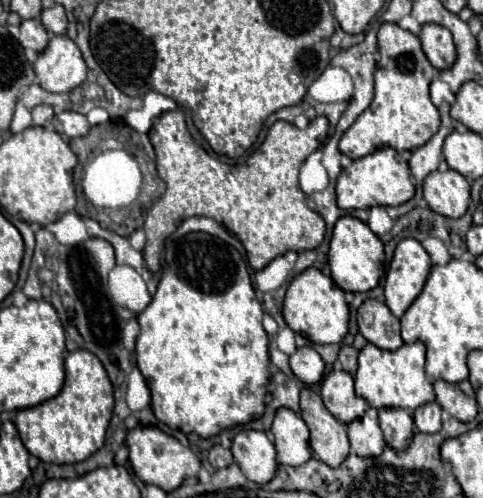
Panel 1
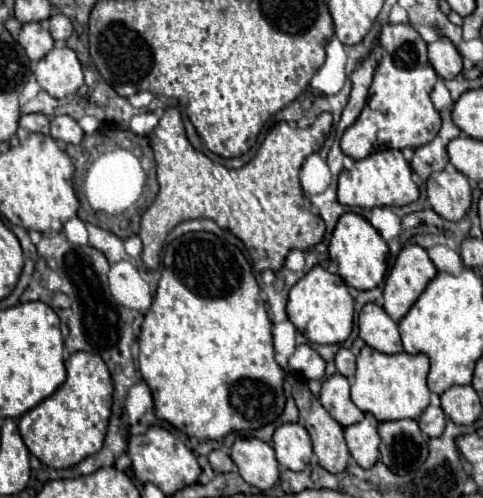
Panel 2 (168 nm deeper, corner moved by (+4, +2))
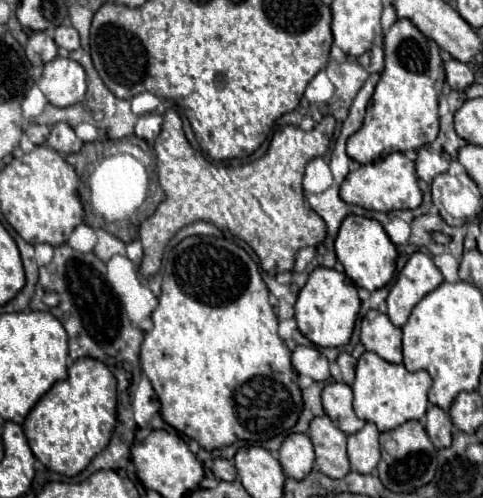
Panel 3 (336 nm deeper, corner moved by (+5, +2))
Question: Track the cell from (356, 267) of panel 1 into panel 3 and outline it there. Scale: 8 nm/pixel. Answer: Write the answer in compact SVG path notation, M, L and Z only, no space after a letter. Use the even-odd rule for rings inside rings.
M347 216L339 228L337 240L335 240L335 252L339 262L343 264L345 274L359 286L367 288L369 292L383 288L389 284L389 280L395 274L395 264L397 264L397 248L389 240L383 224L375 218L365 218L365 216Z

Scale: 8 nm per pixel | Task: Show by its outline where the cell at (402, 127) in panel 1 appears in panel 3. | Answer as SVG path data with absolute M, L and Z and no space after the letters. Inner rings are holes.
M397 20L391 30L383 36L383 50L385 50L385 70L381 74L381 80L375 88L375 94L367 106L365 122L361 130L357 130L349 142L347 142L347 154L357 160L359 164L371 164L391 152L407 152L407 150L419 150L421 146L433 142L439 134L439 116L437 116L437 104L439 94L443 90L445 82L445 68L441 60L439 46L423 36L409 20Z

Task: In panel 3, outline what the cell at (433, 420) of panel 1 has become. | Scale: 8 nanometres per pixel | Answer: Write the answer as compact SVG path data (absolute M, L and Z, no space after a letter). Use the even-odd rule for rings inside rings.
M431 406L427 410L427 416L425 416L425 430L427 430L427 434L429 434L429 438L437 450L451 446L453 424L451 424L451 418L445 410Z

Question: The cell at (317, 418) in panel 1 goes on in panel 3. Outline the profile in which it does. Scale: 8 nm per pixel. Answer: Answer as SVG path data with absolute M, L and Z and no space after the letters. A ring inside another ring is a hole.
M329 416L315 418L307 434L315 446L317 468L329 478L343 478L351 470L347 458L347 436Z

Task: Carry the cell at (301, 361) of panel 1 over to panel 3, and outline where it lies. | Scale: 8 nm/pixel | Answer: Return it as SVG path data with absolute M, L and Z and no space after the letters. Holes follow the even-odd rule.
M297 346L291 356L291 362L299 374L309 376L317 382L323 382L331 376L329 360L315 346Z

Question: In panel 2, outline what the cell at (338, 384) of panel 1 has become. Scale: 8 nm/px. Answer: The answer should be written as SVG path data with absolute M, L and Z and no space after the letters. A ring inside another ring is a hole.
M334 374L324 380L320 390L320 402L340 426L350 426L364 418L364 412L352 404L350 384L342 374Z

